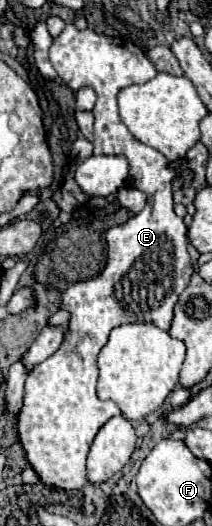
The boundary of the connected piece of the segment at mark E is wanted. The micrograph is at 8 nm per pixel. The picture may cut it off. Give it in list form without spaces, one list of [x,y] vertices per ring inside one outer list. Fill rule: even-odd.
[[[73,23],[65,25],[65,29],[53,39],[49,59],[61,77],[61,81],[71,87],[73,91],[79,91],[81,87],[93,87],[97,93],[97,103],[93,107],[93,117],[95,117],[95,141],[93,141],[93,153],[95,155],[123,155],[129,163],[129,183],[147,195],[147,205],[139,215],[133,215],[127,223],[119,225],[117,229],[109,229],[105,239],[107,239],[107,265],[101,275],[73,283],[65,293],[63,293],[63,309],[71,311],[71,321],[69,321],[69,333],[63,341],[63,345],[47,357],[43,363],[39,363],[27,377],[25,383],[25,399],[23,407],[19,411],[17,419],[17,429],[19,429],[19,439],[21,445],[27,453],[27,459],[31,467],[37,471],[41,481],[45,485],[53,485],[57,489],[81,489],[89,479],[87,479],[87,455],[89,447],[97,435],[97,431],[113,417],[119,415],[119,407],[111,401],[103,401],[97,397],[95,383],[99,377],[99,367],[97,367],[97,355],[105,347],[107,337],[113,327],[123,325],[123,323],[135,323],[135,321],[147,321],[151,323],[153,319],[167,319],[161,321],[165,329],[171,327],[173,319],[173,307],[181,295],[181,291],[187,287],[191,275],[195,273],[195,267],[191,263],[191,257],[187,253],[187,227],[181,217],[175,215],[173,211],[173,181],[181,175],[179,169],[171,165],[171,161],[161,155],[157,149],[147,147],[139,143],[125,127],[125,123],[119,119],[119,107],[117,107],[117,95],[123,91],[123,87],[129,85],[143,85],[151,81],[157,71],[155,65],[147,59],[141,47],[133,45],[131,41],[123,41],[117,37],[107,37],[101,33],[95,33],[93,29],[77,29]]]

